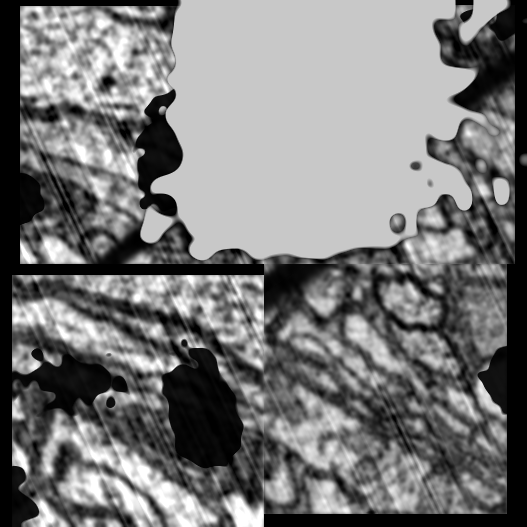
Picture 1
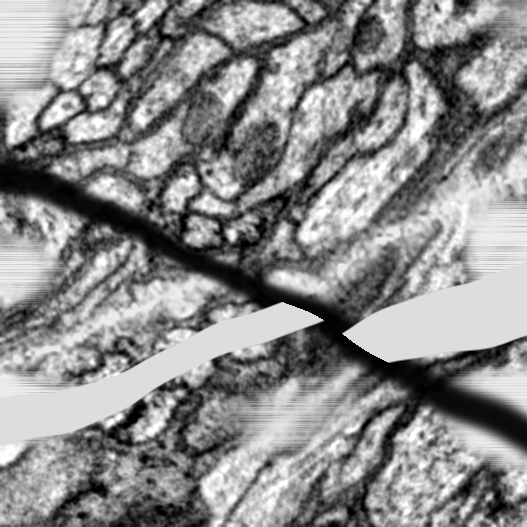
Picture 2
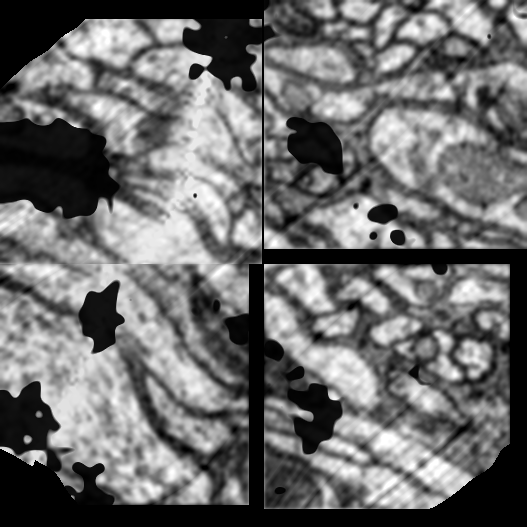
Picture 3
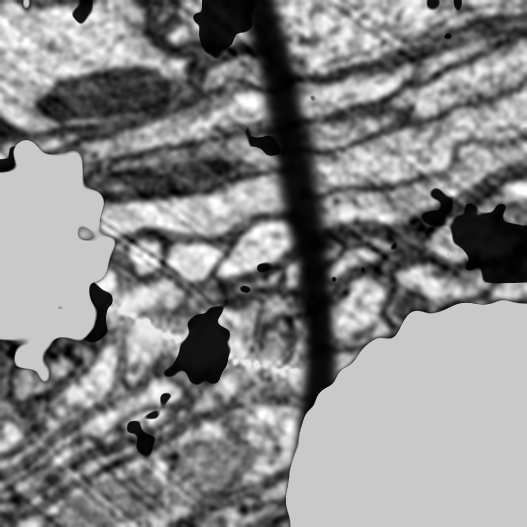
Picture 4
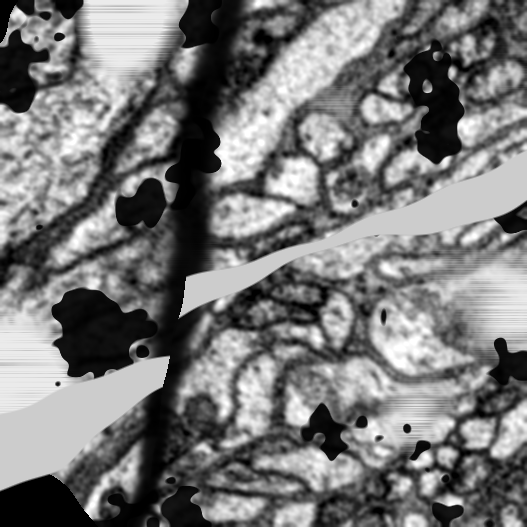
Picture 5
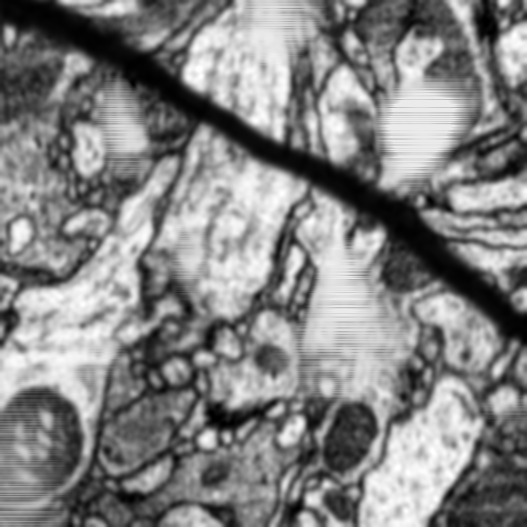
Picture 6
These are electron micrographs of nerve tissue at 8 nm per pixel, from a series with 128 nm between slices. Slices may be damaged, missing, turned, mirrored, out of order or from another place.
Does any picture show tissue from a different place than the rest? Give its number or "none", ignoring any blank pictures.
6

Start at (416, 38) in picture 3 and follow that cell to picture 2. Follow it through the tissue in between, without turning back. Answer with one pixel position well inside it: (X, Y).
(61, 109)

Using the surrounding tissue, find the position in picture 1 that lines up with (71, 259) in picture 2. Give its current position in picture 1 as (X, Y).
(363, 406)

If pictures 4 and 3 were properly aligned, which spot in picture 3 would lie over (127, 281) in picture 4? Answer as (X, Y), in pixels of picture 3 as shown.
(383, 321)

